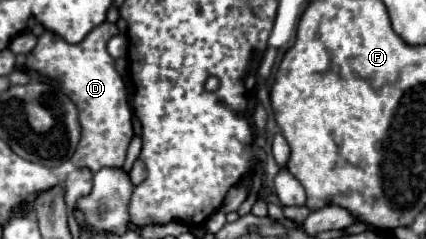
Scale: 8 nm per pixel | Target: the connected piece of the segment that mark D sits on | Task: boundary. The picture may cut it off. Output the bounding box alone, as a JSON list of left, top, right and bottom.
[25,21,133,171]

